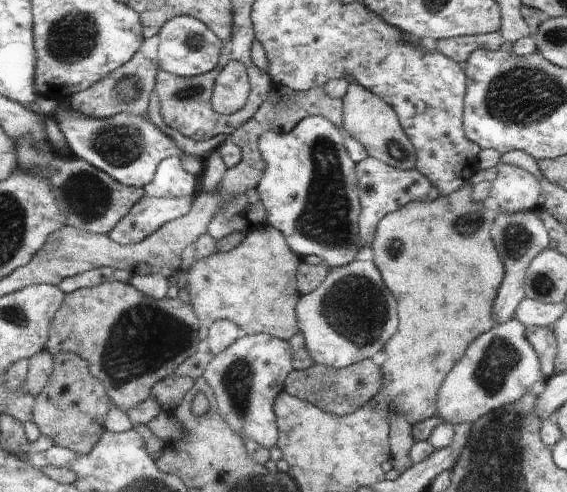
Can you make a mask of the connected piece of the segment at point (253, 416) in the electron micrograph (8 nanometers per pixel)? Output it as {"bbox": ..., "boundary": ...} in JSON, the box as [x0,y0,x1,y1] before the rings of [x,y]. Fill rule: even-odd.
{"bbox":[203,334,294,449],"boundary":[[[245,334],[225,351],[215,354],[203,377],[214,391],[220,416],[245,440],[253,440],[259,449],[271,449],[279,439],[274,401],[284,391],[287,374],[294,369],[288,340],[272,335]]]}

